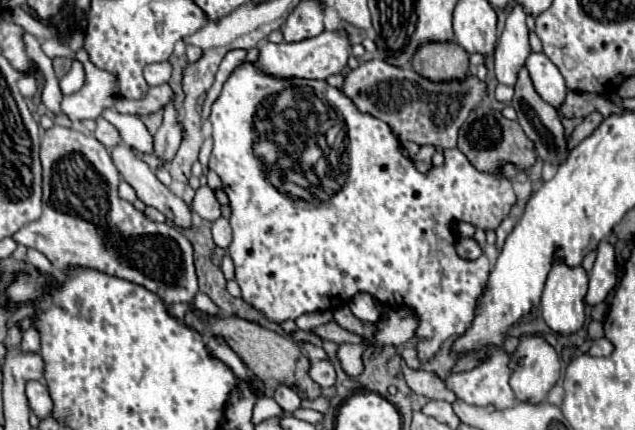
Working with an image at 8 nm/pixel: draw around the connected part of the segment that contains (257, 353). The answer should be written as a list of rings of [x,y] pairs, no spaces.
[[[190,308],[186,312],[184,322],[190,328],[204,334],[206,338],[214,338],[214,336],[224,338],[226,344],[242,358],[242,362],[266,384],[268,398],[274,394],[274,390],[280,384],[288,384],[290,388],[300,390],[300,396],[308,398],[308,400],[314,400],[320,396],[320,386],[316,382],[312,382],[312,378],[308,376],[308,368],[310,368],[308,358],[300,352],[300,346],[296,342],[292,342],[290,338],[280,336],[272,330],[266,330],[266,328],[258,326],[256,322],[242,320],[238,316],[226,316],[226,318],[224,316],[206,316],[204,312],[200,312],[196,308]]]

